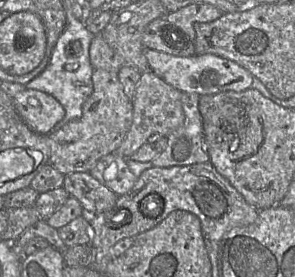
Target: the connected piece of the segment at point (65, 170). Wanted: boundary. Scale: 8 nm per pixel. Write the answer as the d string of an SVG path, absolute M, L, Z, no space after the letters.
M94 69L93 92L82 106L82 116L71 120L49 136L49 163L63 175L89 172L105 155L114 153L132 124L132 100L124 93L118 73Z

